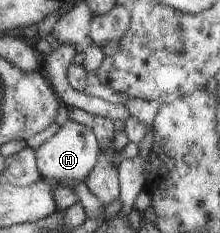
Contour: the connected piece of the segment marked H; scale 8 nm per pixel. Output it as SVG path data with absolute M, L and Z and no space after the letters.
M72 119L60 127L59 131L37 149L37 161L44 178L55 178L59 183L85 181L99 164L102 148L94 131Z

